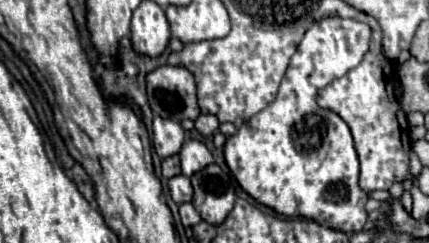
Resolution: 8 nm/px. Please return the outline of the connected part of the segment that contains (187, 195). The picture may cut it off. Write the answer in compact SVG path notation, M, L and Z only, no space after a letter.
M174 176L168 180L168 188L170 188L170 194L172 194L172 200L176 204L184 204L184 202L190 202L192 200L192 184L190 184L190 178L186 176Z

